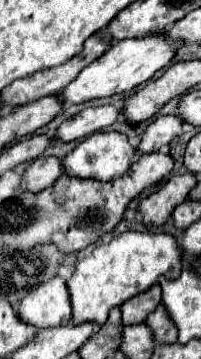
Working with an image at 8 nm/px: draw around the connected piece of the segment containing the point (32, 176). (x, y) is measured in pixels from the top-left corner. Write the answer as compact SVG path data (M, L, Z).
M40 156L38 160L34 160L30 164L30 168L24 174L24 190L40 192L40 190L56 184L56 180L64 174L66 172L62 172L62 160L60 158Z

